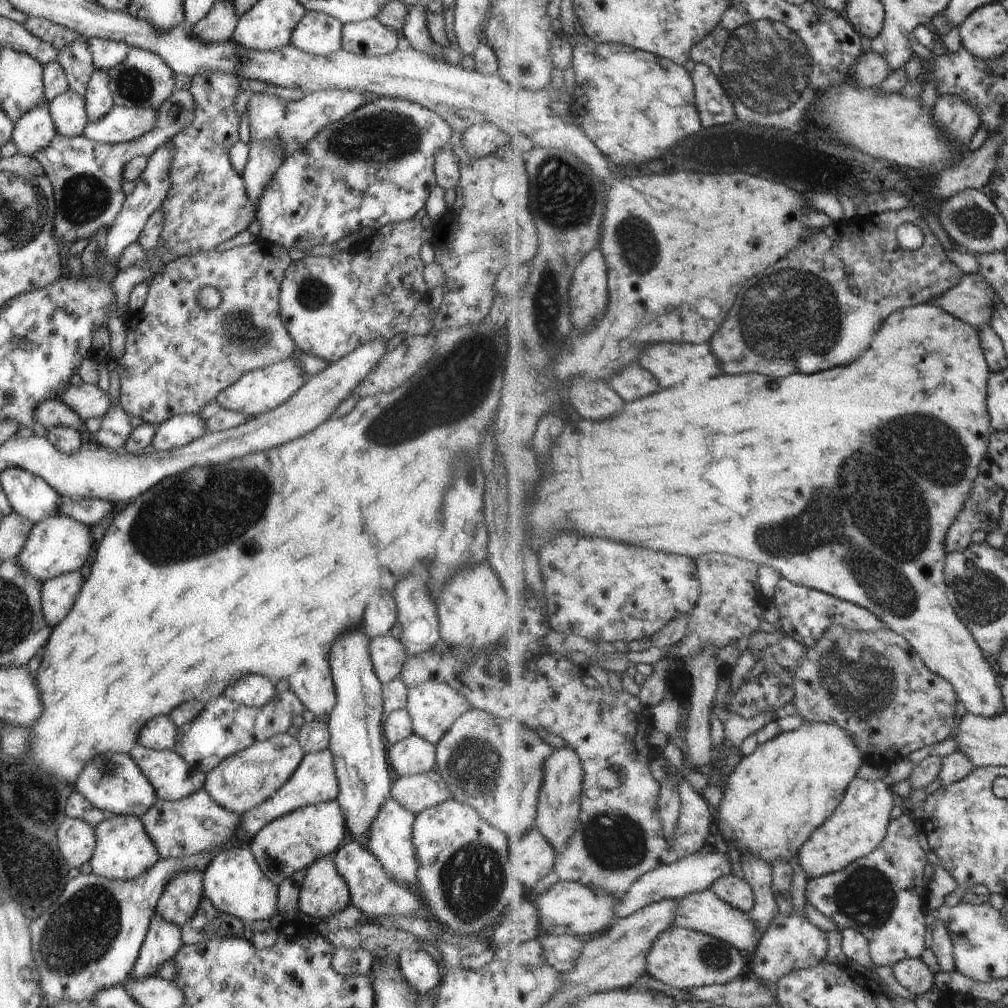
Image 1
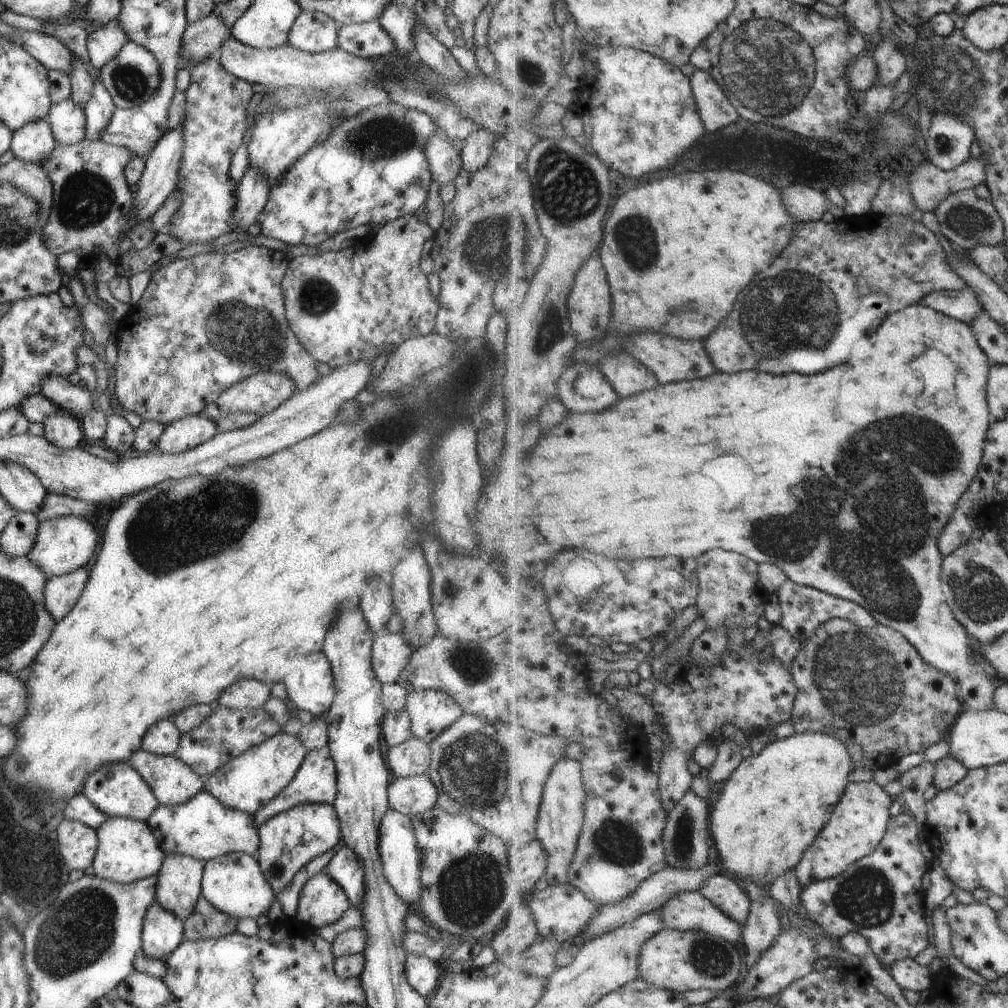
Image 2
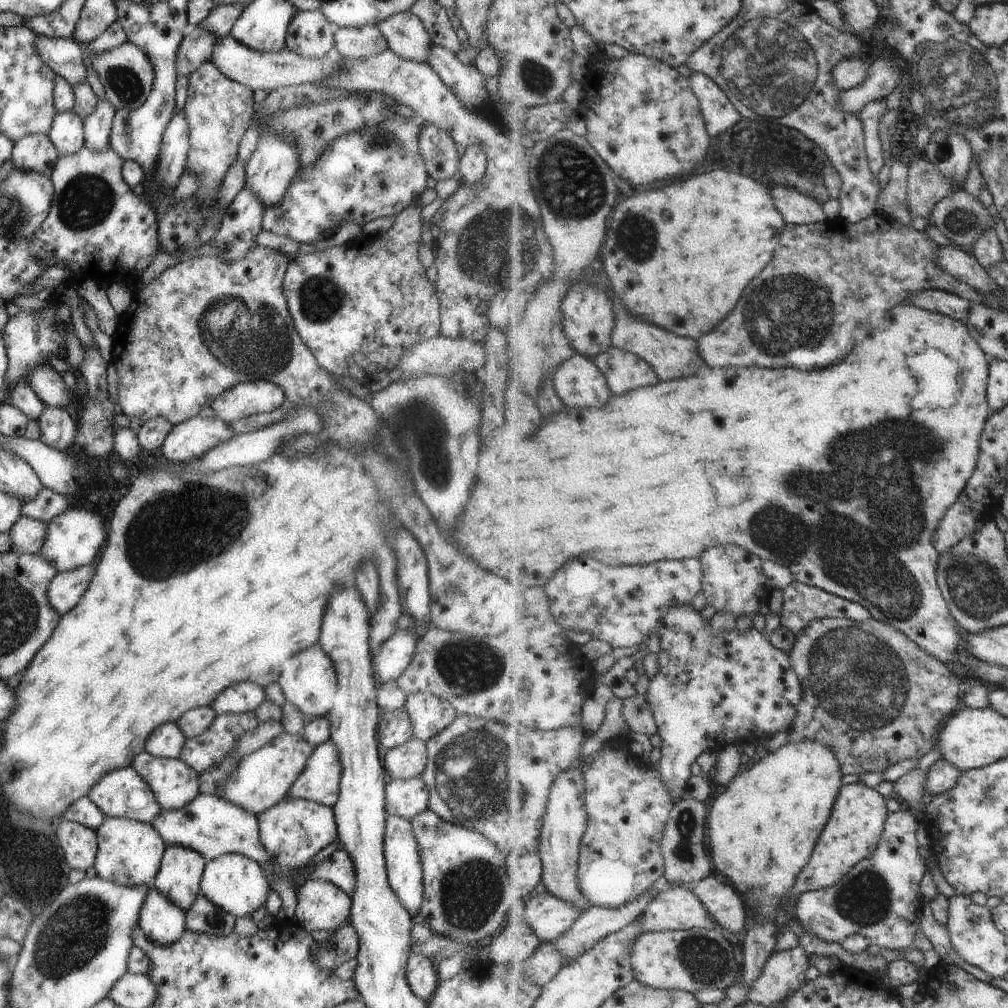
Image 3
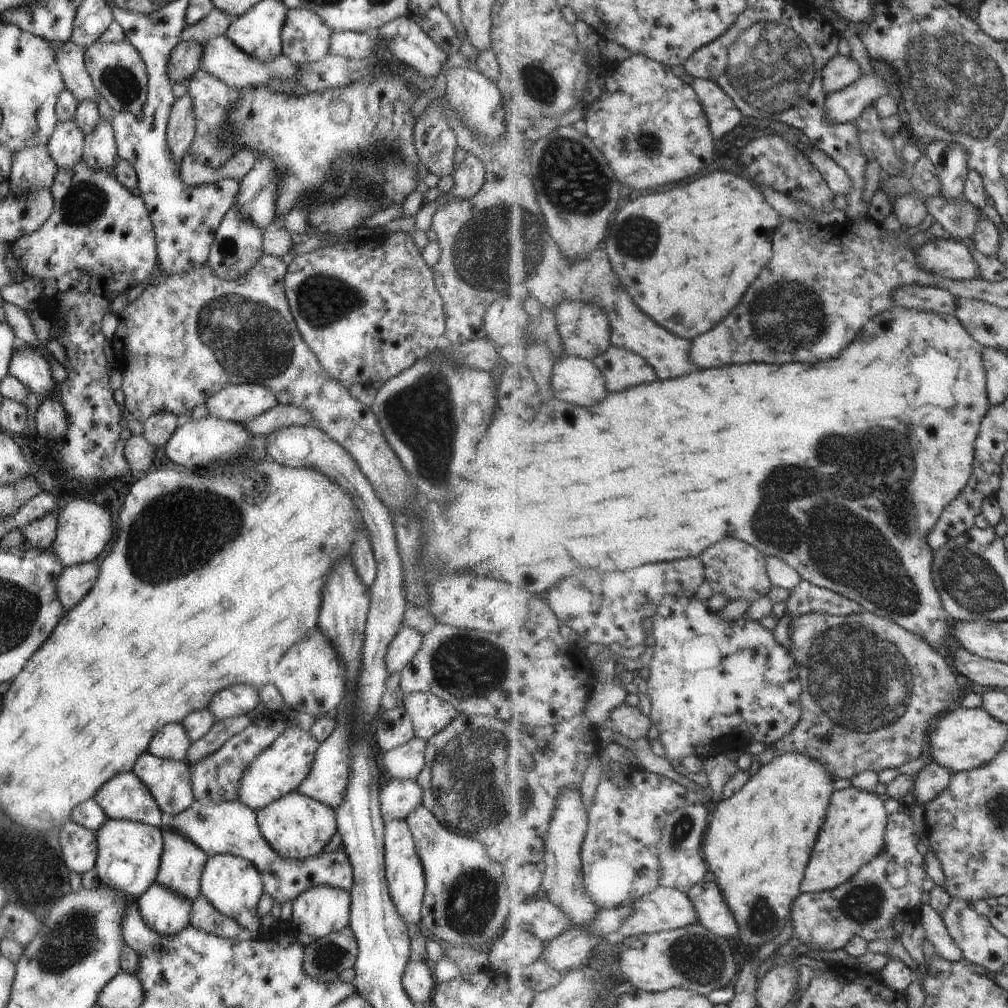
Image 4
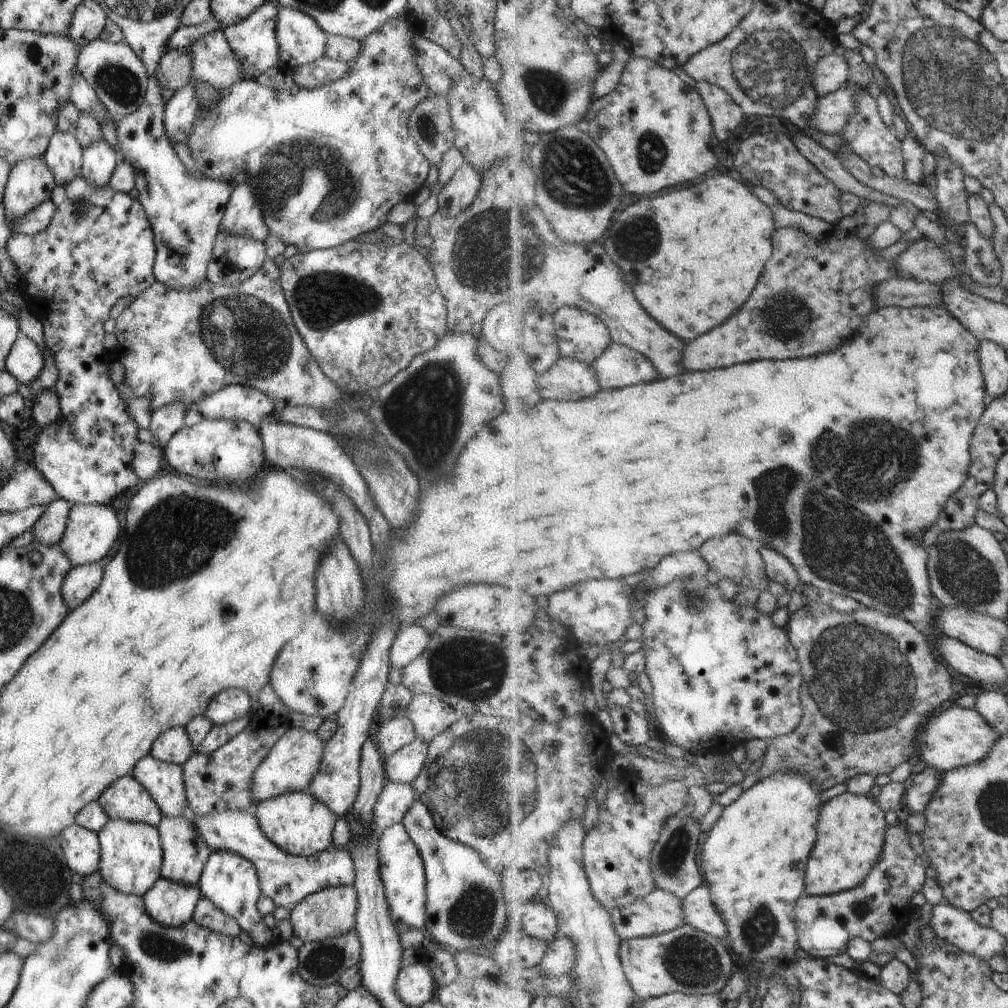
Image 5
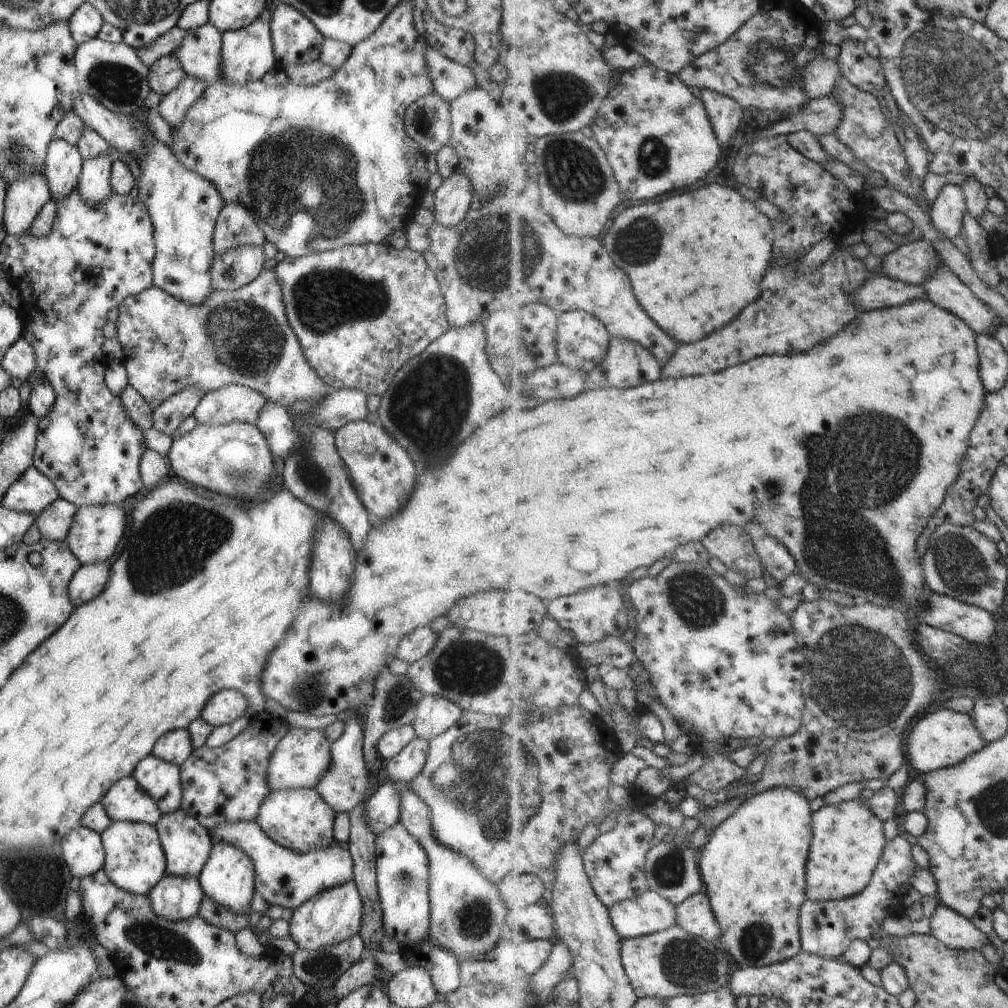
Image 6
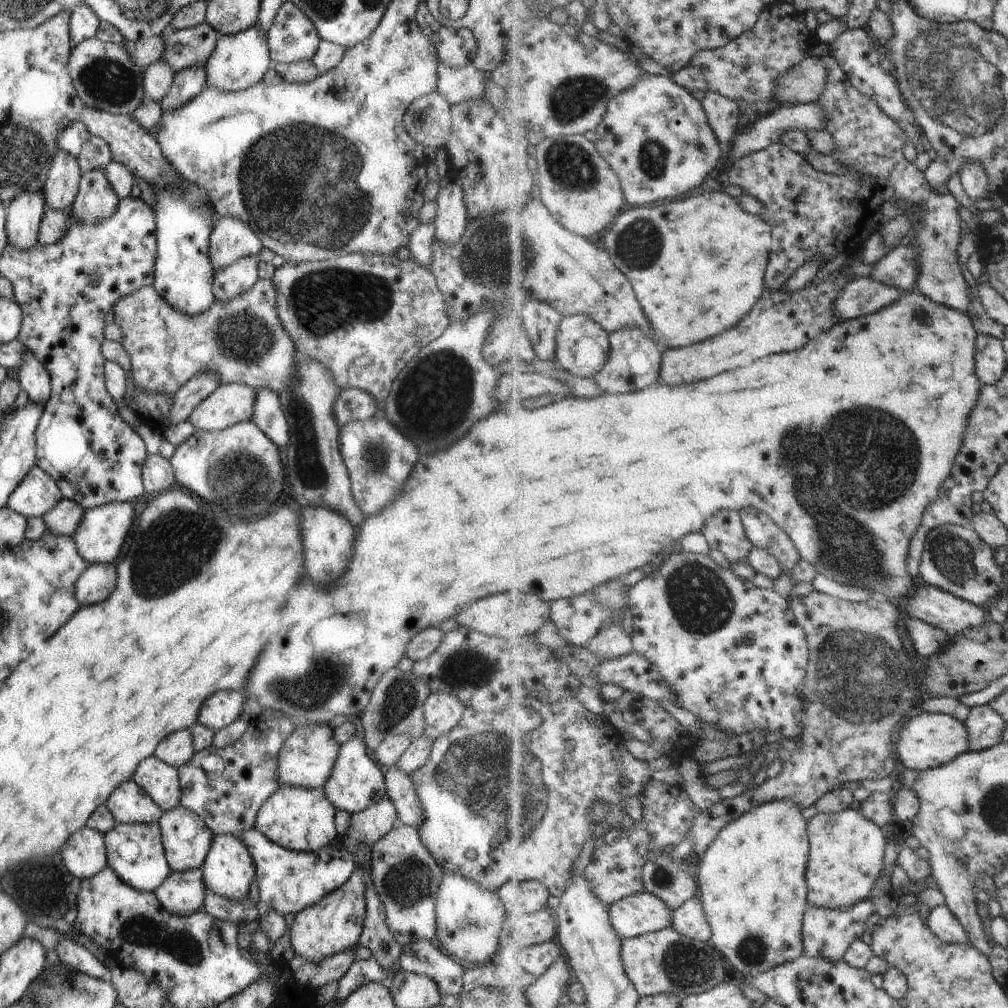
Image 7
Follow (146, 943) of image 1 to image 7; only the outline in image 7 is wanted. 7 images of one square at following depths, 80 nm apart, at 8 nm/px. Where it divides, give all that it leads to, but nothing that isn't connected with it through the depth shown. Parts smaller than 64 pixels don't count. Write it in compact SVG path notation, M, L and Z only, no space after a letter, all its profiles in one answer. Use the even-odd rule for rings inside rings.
M202 868L171 871L154 890L154 895L165 911L174 915L188 915L199 911L206 893Z

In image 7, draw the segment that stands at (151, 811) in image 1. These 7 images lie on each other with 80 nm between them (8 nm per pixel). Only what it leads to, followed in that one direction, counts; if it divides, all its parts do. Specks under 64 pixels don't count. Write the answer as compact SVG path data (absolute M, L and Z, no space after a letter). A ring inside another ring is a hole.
M255 828L245 829L237 836L253 859L259 901L280 915L296 915L321 900L322 896L339 888L351 876L355 867L352 854L338 841L312 851L294 851L271 842Z

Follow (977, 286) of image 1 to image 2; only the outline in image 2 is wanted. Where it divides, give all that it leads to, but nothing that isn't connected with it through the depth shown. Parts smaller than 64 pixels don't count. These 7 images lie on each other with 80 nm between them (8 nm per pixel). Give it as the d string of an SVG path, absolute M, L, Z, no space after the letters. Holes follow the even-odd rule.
M967 286L965 290L929 293L920 304L925 304L925 306L967 325L971 325L971 322L977 320L977 316L981 312L986 311L977 292L971 286Z

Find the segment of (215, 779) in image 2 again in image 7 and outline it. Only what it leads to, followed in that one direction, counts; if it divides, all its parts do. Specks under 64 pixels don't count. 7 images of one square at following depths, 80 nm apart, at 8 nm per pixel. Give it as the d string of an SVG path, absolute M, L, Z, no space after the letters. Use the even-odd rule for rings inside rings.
M327 723L296 726L281 743L277 753L276 779L280 786L321 789L328 779L338 751L338 742Z

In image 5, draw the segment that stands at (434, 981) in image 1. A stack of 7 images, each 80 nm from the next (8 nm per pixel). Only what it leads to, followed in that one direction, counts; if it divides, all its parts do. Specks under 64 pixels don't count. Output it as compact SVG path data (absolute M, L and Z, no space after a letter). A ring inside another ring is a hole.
M421 962L399 969L394 989L397 998L406 1007L418 1007L435 996L435 984L431 972Z

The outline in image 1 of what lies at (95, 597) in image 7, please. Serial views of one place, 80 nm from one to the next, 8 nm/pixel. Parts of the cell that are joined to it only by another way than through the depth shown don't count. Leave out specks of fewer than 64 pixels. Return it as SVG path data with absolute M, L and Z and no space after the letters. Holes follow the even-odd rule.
M79 569L57 575L42 582L40 588L40 607L45 622L54 627L73 606L75 594L83 582Z

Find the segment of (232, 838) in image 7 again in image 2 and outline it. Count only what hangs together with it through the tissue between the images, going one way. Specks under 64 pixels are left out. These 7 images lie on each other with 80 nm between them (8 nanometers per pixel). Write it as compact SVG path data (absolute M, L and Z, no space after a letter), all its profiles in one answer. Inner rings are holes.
M238 852L227 853L203 862L202 877L200 880L200 896L208 900L209 904L212 904L222 913L233 916L236 919L251 917L256 920L257 916L263 913L265 914L268 911L273 895L275 895L275 893L271 890L267 880L265 880L264 874L261 872L256 859L251 855Z

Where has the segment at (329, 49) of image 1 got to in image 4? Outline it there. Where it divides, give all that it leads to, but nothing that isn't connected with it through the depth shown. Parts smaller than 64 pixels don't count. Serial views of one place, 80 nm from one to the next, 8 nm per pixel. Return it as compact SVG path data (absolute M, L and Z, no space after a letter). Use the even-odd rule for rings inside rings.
M287 9L280 30L281 52L293 64L312 63L328 53L331 30L307 9Z

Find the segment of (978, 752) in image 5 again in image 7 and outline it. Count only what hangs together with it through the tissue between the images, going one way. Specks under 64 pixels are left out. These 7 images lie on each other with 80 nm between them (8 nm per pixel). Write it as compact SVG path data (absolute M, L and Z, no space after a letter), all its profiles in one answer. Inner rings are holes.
M919 711L911 720L902 725L897 750L903 768L924 771L947 764L960 754L968 752L969 741L964 722L941 713Z

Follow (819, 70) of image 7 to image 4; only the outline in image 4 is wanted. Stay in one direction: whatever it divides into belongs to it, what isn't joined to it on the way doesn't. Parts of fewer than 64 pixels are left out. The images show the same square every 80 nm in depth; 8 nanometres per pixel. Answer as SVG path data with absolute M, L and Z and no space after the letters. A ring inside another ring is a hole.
M837 55L825 64L822 83L826 93L834 93L856 83L861 75L859 62L852 57Z

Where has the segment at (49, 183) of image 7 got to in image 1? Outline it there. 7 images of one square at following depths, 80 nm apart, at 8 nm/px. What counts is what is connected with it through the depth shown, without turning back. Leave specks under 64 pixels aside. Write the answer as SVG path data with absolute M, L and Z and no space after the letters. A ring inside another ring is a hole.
M67 89L48 102L49 114L57 135L79 137L87 123L84 98Z

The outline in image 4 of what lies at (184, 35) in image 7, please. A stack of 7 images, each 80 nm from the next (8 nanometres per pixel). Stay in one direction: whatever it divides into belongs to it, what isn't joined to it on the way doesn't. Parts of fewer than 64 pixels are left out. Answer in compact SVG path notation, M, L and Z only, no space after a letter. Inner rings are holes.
M224 34L202 42L200 69L206 72L207 75L214 76L215 79L220 80L223 84L236 89L265 85L269 78L273 78L273 76L281 79L295 79L297 67L296 64L293 64L286 56L281 54L267 63L259 62L239 50Z

